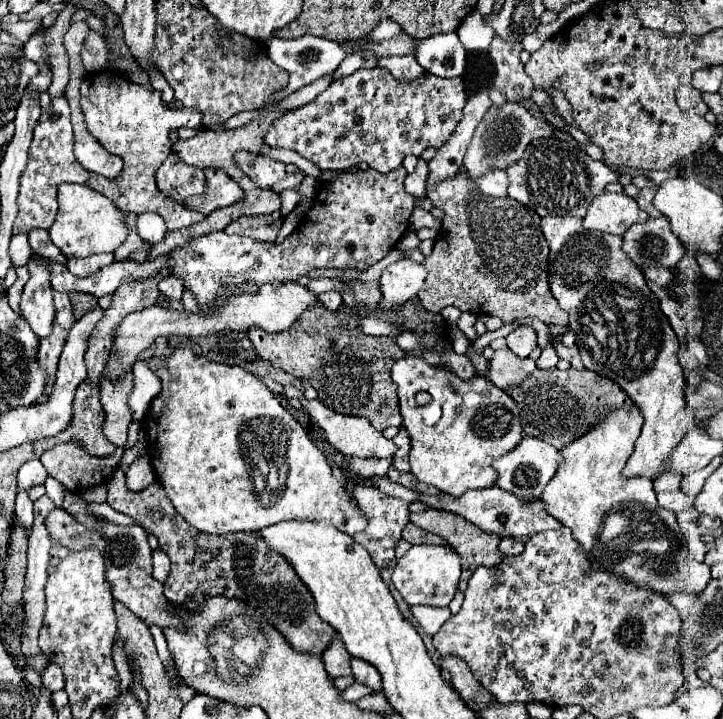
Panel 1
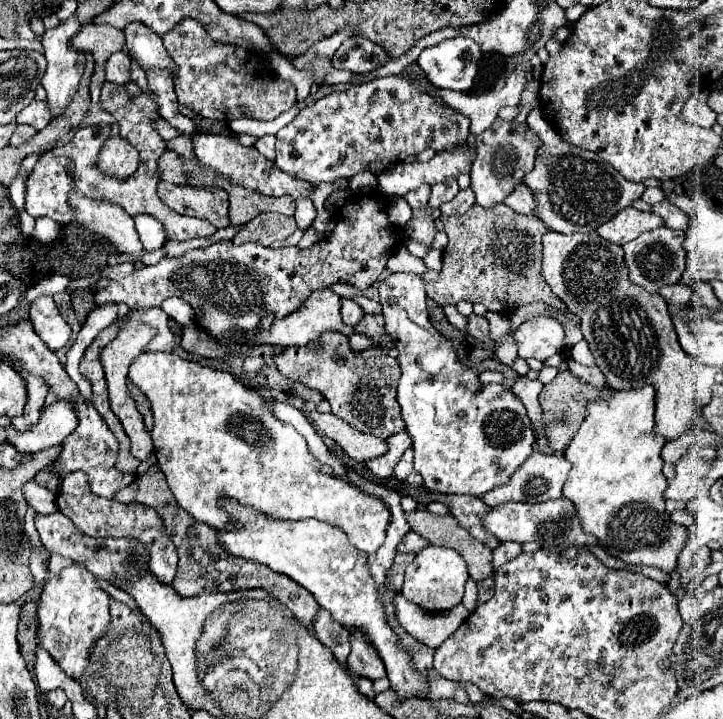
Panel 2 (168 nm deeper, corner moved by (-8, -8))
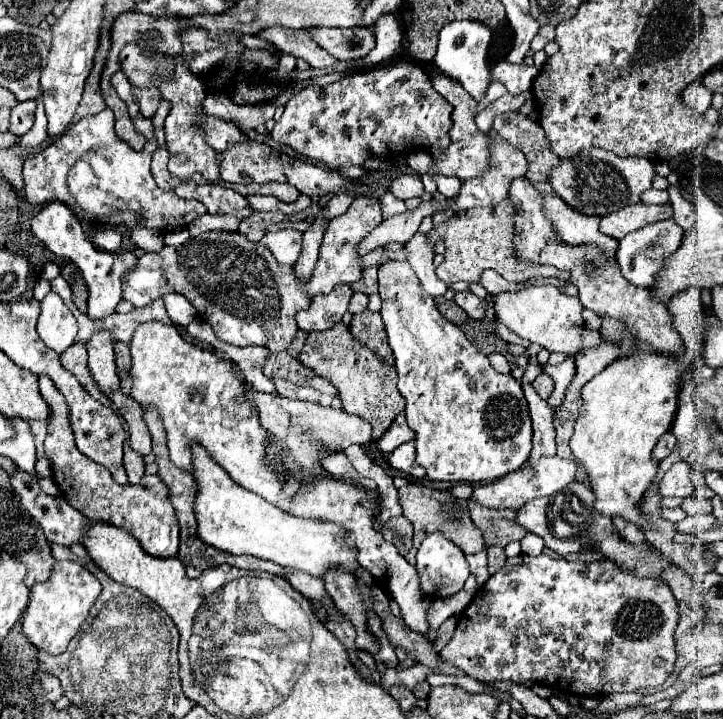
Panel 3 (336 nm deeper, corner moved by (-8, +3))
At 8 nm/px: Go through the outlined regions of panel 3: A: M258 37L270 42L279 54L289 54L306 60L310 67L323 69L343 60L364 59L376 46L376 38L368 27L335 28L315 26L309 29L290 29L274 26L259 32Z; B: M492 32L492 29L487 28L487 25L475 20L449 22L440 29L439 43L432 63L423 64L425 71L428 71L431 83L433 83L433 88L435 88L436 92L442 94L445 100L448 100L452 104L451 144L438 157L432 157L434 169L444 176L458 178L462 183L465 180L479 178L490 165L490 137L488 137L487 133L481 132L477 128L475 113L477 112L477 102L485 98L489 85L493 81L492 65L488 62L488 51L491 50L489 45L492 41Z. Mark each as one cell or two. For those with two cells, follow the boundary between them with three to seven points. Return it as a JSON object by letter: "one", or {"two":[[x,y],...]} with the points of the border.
{"A":{"two":[[308,29],[309,35],[321,47],[340,60]]},"B":{"two":[[431,63],[448,77],[459,83],[477,101]]}}

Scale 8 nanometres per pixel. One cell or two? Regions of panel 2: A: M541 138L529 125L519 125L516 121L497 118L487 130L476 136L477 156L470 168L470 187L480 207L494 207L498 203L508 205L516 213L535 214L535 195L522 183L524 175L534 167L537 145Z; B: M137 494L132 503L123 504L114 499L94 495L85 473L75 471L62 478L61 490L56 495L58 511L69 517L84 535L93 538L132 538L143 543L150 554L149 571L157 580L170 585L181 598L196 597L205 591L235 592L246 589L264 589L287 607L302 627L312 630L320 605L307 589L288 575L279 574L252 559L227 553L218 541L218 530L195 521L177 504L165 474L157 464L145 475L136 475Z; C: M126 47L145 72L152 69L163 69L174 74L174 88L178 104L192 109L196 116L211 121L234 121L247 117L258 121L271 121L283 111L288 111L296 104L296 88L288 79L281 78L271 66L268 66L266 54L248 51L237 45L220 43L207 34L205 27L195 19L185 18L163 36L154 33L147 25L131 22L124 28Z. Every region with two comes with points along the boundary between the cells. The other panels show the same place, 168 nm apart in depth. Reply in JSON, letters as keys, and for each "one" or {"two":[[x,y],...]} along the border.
{"A":{"two":[[521,183],[510,192],[502,202]]},"B":{"two":[[131,503],[150,506],[155,511],[176,549],[177,567],[170,582],[171,585]]},"C":{"two":[[161,36],[162,45],[174,65],[174,73]]}}

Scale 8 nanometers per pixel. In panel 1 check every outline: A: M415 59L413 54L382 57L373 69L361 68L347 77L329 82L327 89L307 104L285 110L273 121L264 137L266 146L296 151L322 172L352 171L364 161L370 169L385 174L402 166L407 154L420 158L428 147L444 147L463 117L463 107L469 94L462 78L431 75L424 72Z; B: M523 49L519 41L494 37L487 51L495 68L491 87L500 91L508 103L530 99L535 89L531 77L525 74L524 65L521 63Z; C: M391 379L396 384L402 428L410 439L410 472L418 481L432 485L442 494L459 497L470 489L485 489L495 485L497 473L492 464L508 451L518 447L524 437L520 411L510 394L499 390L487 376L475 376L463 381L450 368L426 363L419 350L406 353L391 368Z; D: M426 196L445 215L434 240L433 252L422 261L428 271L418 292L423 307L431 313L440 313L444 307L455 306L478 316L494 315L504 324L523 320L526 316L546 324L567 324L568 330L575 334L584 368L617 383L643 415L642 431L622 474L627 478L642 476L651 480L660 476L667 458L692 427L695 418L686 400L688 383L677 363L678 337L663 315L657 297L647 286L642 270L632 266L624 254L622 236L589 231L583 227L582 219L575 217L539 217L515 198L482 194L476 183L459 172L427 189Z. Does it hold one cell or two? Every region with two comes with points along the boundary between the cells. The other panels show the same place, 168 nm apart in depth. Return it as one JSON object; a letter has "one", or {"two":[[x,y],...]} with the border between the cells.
{"A":{"two":[[377,66],[386,69],[395,78],[403,82],[410,82],[424,74]]},"B":"one","C":"one","D":{"two":[[541,217],[539,228],[548,247],[548,287],[557,303],[568,313],[567,324]]}}

